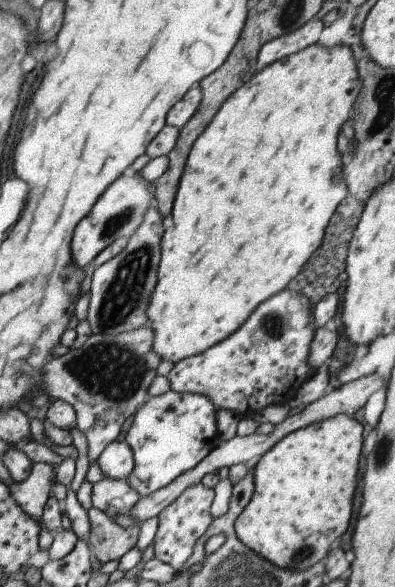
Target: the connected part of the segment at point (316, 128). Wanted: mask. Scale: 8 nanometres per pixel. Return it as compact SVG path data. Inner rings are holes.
M319 44L308 45L305 49L292 53L283 60L274 61L252 74L219 106L217 113L201 135L192 143L172 201L170 214L173 223L168 229L164 229L160 239L157 285L151 292L146 309L147 326L152 327L152 350L161 360L177 363L183 358L204 352L211 345L230 336L255 307L271 297L273 293L281 291L299 273L299 269L309 259L309 255L319 247L329 217L333 215L337 203L346 196L345 183L341 175L341 157L335 149L335 139L339 127L345 123L349 115L349 109L360 87L361 80L356 71L356 61L348 45L335 44L329 47Z

